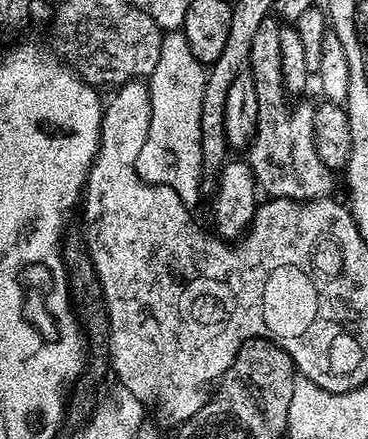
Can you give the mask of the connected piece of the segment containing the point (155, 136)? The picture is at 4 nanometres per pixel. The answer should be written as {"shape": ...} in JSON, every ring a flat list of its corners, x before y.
{"shape":[[169,31,163,36,163,51,159,53,159,63,155,63,155,71,147,78,149,86,149,102,153,110,151,111,151,127,149,133,145,136,143,147,137,156,137,174,145,181,149,181,153,185,166,185,171,187,171,191,175,191,175,195,179,195,179,199,183,199,183,203,187,206,196,206,195,203,203,197,201,190,201,137,200,137,200,111,203,107,203,91,205,90,205,78,207,76,206,66,195,59,195,55,191,51,191,47,187,43,184,32]]}

